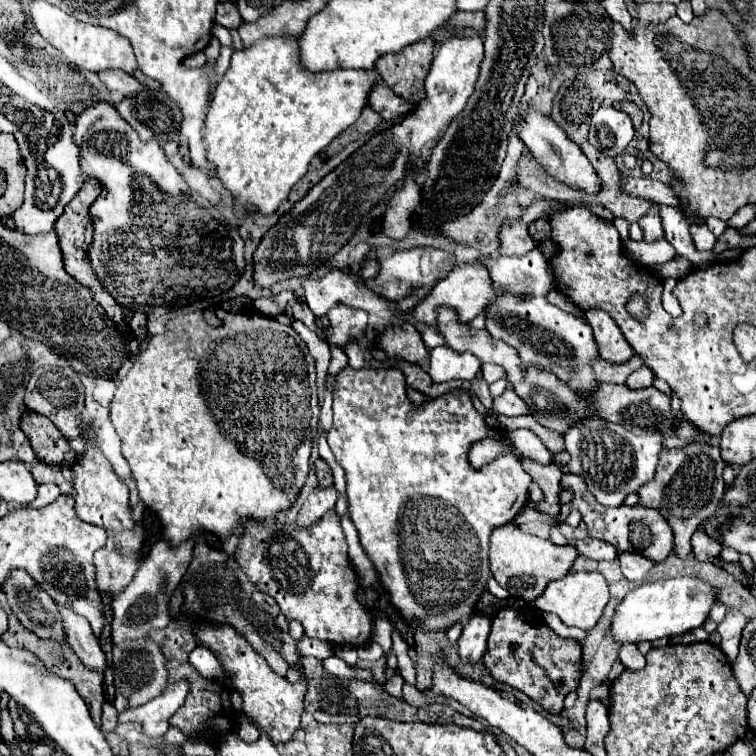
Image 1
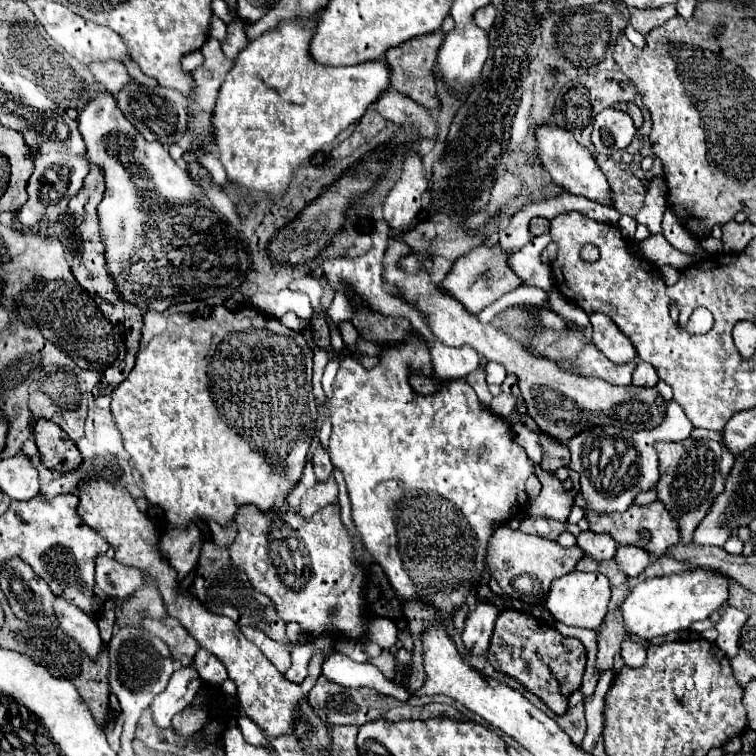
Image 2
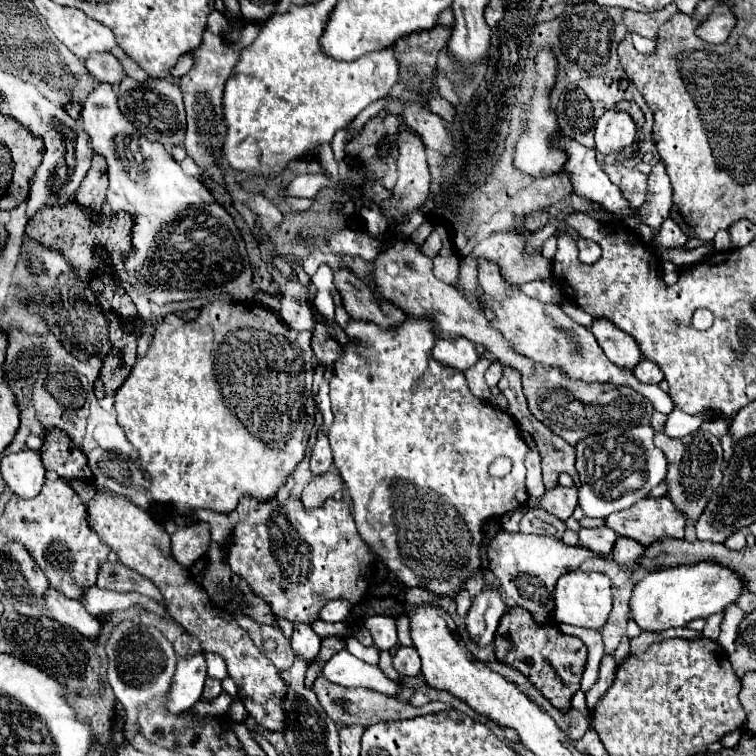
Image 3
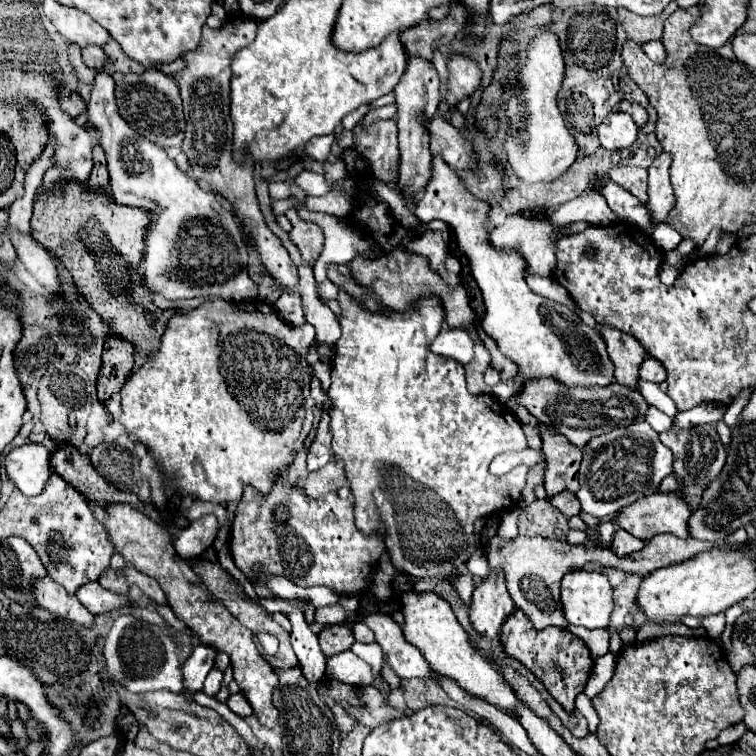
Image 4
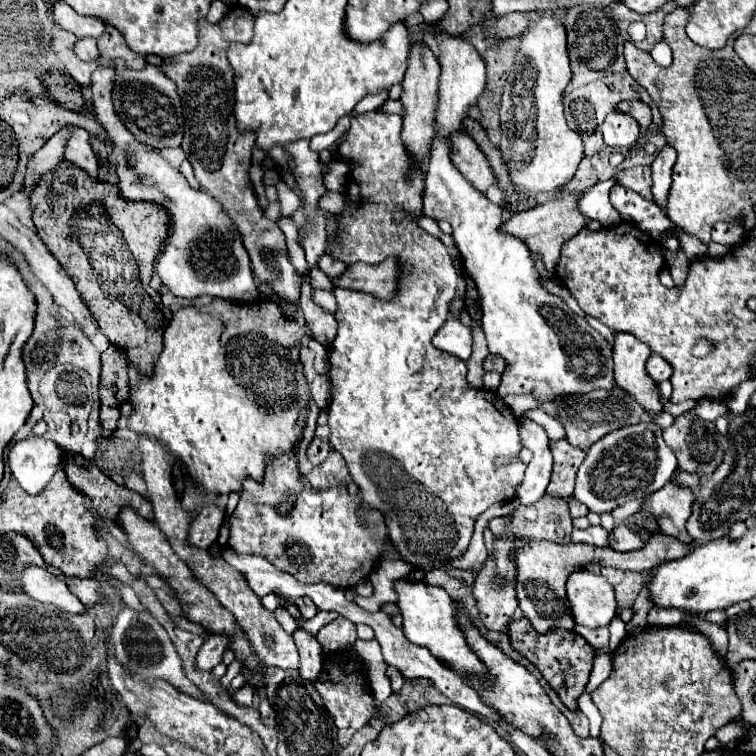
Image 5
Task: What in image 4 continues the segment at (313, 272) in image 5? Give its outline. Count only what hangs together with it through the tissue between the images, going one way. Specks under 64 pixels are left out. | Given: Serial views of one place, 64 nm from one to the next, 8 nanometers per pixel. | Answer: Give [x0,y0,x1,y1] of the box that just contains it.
[316,280,338,298]

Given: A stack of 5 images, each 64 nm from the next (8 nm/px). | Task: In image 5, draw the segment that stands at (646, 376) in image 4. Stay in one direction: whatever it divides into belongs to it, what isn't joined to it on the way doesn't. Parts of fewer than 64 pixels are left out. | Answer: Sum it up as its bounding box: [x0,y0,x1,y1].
[646,354,672,384]

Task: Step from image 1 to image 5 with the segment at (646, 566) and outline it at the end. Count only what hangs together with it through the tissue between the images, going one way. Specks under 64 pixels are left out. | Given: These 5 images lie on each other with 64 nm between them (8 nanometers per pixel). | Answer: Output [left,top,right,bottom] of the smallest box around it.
[610,524,642,552]

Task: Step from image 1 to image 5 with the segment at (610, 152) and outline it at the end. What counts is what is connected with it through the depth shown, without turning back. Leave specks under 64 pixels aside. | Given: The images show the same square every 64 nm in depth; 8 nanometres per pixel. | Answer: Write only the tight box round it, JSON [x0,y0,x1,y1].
[602,112,640,146]

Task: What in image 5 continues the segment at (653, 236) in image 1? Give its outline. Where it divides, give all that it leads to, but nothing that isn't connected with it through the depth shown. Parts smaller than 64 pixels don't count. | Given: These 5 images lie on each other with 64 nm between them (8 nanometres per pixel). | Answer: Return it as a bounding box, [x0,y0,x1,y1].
[652,146,676,208]

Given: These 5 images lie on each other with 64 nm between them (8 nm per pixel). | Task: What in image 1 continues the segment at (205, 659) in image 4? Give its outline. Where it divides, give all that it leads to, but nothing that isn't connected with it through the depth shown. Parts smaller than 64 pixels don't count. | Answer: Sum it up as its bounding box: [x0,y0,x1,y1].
[118,682,190,736]

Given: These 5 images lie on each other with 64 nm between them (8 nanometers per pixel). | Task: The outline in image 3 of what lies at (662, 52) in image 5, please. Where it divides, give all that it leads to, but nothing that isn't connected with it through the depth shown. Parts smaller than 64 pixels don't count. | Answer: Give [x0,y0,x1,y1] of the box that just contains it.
[632,34,656,54]

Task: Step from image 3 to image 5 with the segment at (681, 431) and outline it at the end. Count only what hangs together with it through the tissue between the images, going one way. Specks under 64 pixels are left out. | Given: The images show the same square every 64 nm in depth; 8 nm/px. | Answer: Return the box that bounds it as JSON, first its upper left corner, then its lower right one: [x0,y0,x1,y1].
[691,399,728,422]

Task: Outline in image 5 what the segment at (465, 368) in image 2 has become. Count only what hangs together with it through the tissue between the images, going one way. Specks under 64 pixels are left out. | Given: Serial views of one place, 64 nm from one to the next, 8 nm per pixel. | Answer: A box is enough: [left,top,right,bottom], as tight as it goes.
[434,316,472,360]

